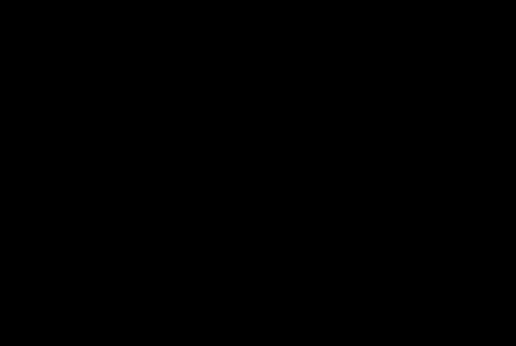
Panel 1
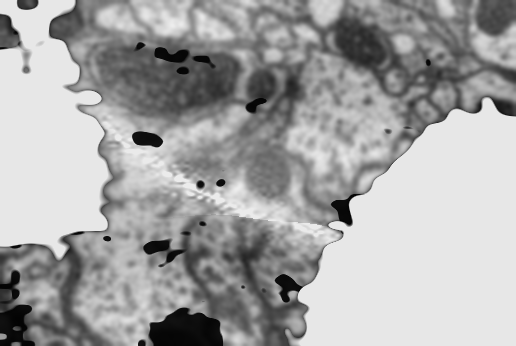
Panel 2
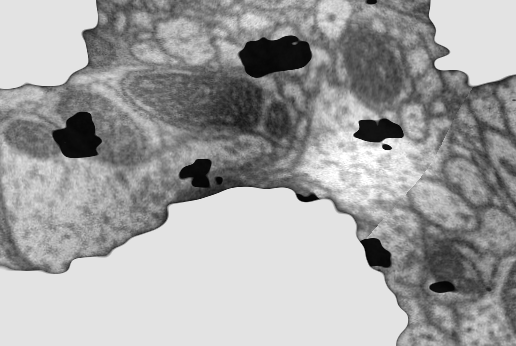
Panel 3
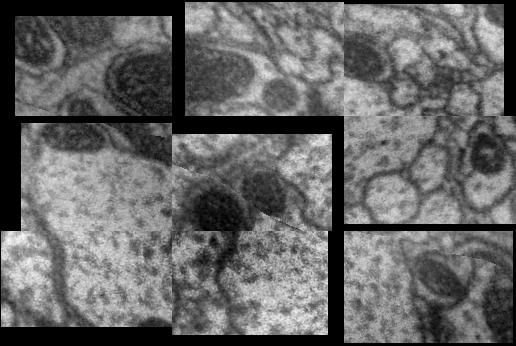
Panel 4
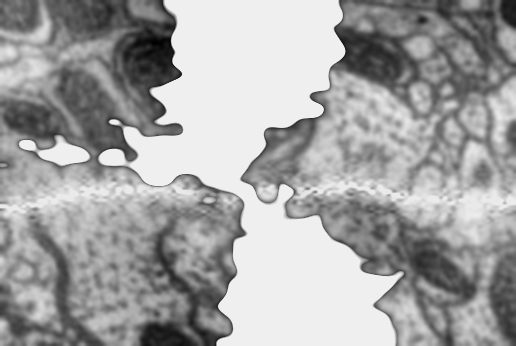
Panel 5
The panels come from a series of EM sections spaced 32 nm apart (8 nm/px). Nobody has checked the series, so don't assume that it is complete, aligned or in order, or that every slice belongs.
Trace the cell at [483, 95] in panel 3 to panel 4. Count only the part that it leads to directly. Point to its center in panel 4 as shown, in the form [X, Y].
[463, 103]

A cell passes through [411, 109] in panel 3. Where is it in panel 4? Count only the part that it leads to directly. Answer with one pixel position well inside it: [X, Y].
[406, 93]

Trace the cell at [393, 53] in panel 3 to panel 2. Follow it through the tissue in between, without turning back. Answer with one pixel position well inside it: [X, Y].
[367, 47]

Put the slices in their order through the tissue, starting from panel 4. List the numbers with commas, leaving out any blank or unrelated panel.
4, 2, 5, 3

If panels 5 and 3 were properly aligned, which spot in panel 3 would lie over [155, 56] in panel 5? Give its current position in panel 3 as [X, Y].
[159, 86]

